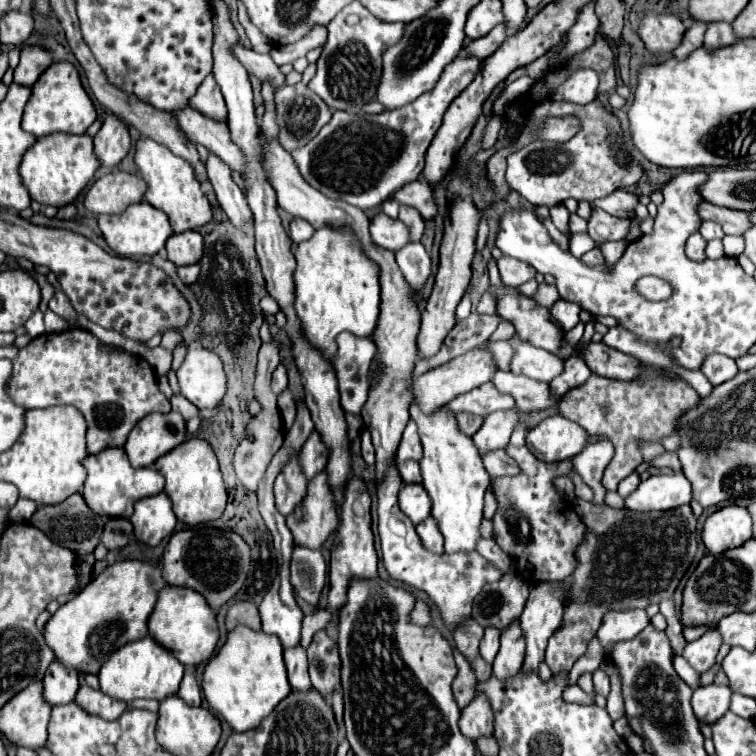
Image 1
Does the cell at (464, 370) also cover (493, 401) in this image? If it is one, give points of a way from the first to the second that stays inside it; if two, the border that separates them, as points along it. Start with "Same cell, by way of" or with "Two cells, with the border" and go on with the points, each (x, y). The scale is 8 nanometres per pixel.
Two cells, with the border (444, 407), (449, 401), (455, 400), (458, 396), (491, 381)

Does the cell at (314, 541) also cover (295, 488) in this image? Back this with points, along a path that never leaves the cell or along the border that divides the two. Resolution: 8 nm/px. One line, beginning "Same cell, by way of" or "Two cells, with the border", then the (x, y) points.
Two cells, with the border (286, 517), (292, 515), (292, 512), (295, 512), (295, 509), (299, 507), (300, 504), (303, 504), (304, 498), (306, 498), (309, 481)

